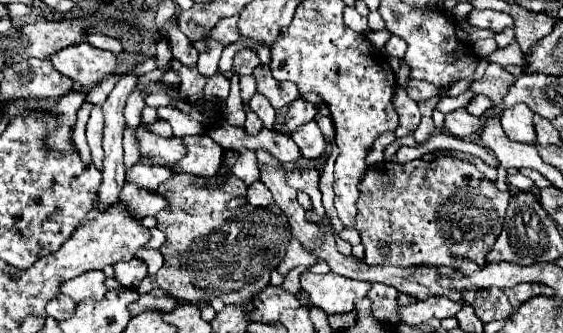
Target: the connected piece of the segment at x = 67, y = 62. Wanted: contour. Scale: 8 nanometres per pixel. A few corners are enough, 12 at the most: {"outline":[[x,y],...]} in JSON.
{"outline":[[90,43],[52,57],[54,67],[94,87],[118,73],[118,57]]}

